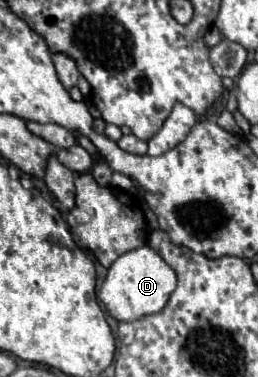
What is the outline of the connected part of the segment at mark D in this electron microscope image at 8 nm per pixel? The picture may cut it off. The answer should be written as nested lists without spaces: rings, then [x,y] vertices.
[[[143,245],[139,249],[123,253],[109,267],[104,283],[97,292],[97,298],[113,319],[117,319],[119,323],[131,323],[145,315],[159,313],[167,305],[175,283],[175,271],[149,245]]]

